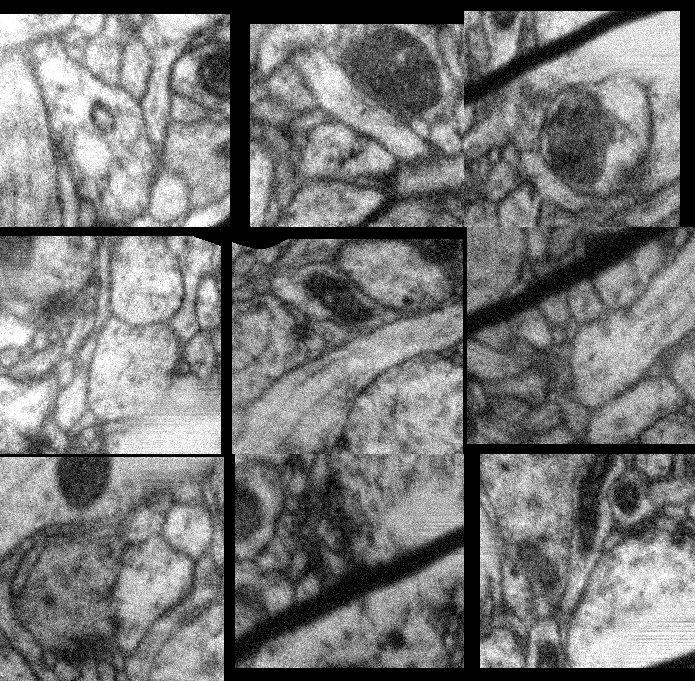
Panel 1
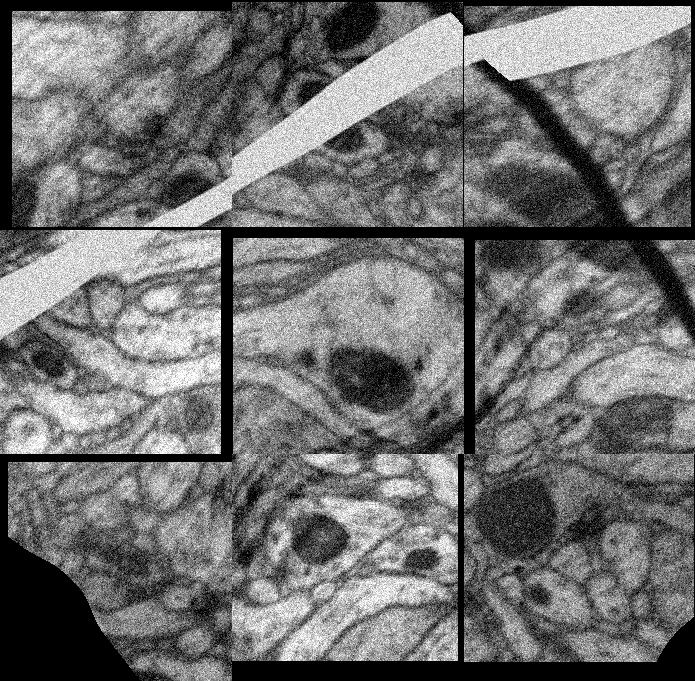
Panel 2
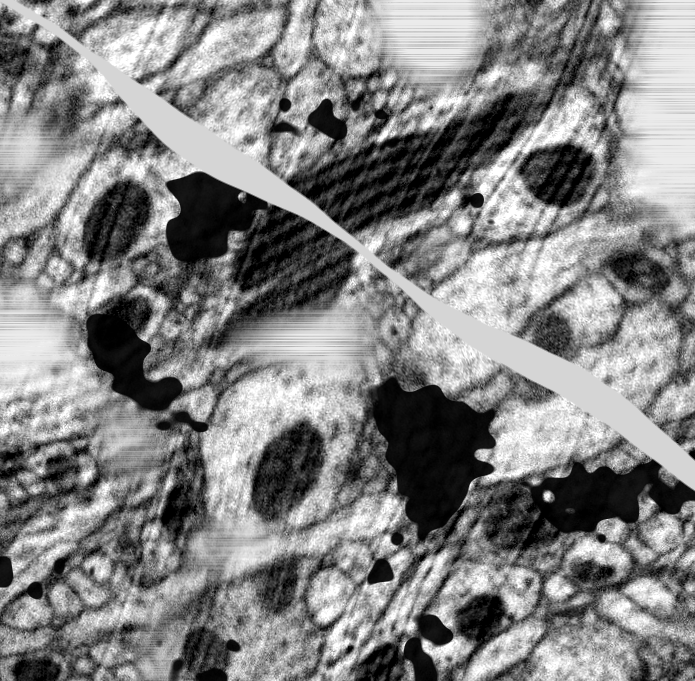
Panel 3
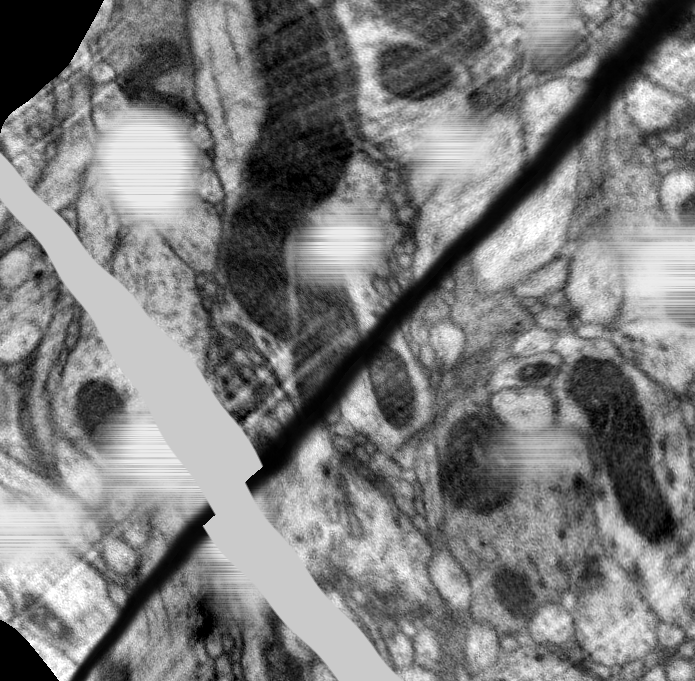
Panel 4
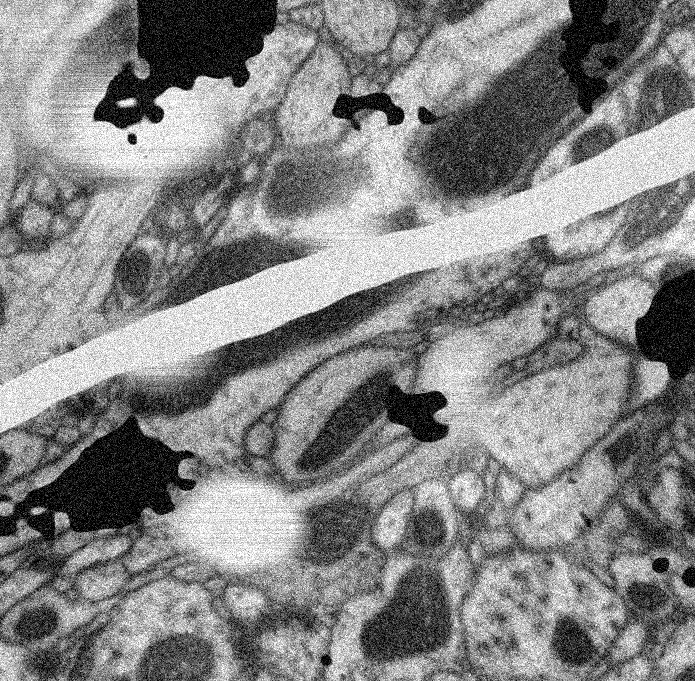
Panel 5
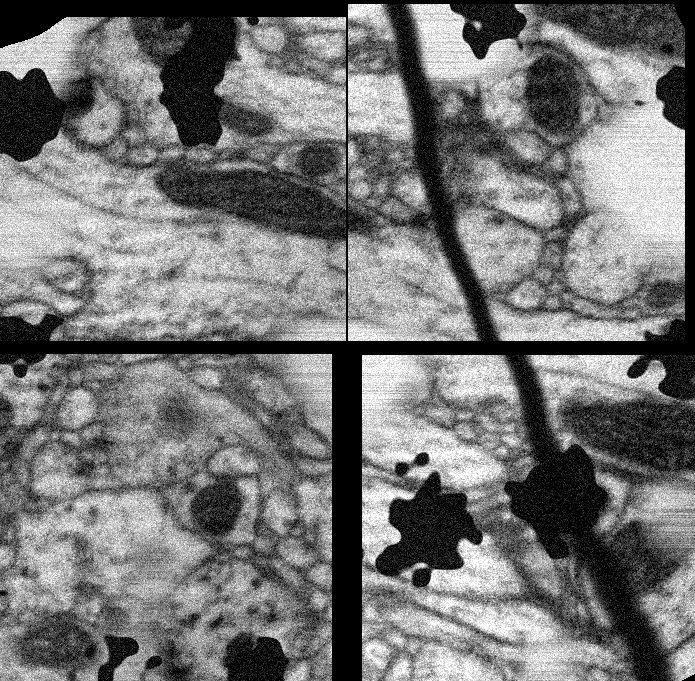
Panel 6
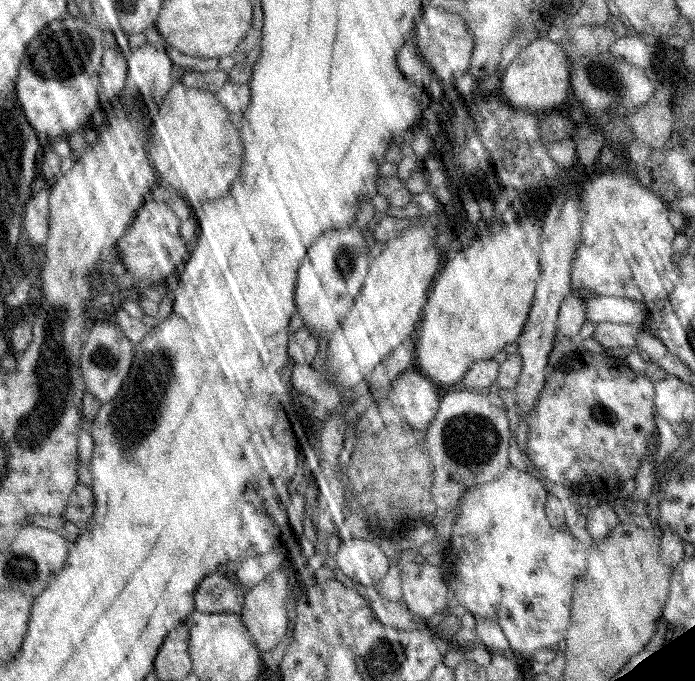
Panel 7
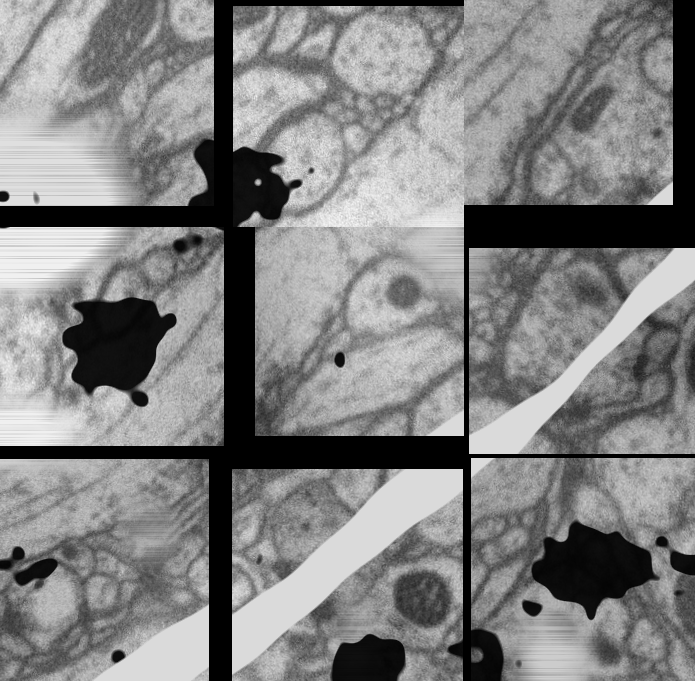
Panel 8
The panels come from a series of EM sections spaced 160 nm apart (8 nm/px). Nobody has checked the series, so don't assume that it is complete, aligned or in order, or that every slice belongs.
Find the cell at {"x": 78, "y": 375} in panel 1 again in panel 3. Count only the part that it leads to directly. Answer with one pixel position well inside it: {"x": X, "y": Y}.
{"x": 295, "y": 45}

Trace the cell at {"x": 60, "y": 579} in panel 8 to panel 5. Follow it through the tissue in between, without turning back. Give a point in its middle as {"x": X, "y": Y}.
{"x": 100, "y": 550}

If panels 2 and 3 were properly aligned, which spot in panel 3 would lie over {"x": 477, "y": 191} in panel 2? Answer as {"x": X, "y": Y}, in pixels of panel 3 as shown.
{"x": 275, "y": 262}

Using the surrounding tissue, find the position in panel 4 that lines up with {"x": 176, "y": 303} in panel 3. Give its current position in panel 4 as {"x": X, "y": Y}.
{"x": 276, "y": 389}

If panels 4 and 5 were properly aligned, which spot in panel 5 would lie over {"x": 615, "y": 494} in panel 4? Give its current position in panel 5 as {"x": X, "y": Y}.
{"x": 366, "y": 625}

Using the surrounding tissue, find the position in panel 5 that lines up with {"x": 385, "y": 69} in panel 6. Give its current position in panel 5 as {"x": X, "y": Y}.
{"x": 91, "y": 187}

